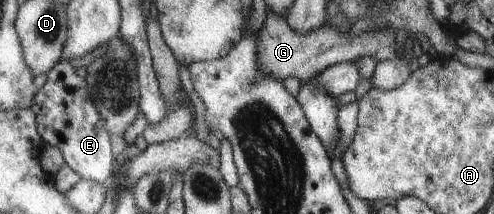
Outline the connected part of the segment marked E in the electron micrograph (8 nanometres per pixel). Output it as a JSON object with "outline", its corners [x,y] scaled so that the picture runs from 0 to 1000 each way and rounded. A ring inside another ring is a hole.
{"outline":[[[117,290],[105,327],[93,341],[89,402],[75,421],[65,477],[65,509],[75,523],[77,612],[97,673],[119,687],[132,734],[132,757],[166,832],[186,836],[196,850],[217,855],[233,799],[233,724],[223,692],[221,612],[213,589],[209,547],[182,463],[180,416],[172,360],[164,360],[142,290]]]}

